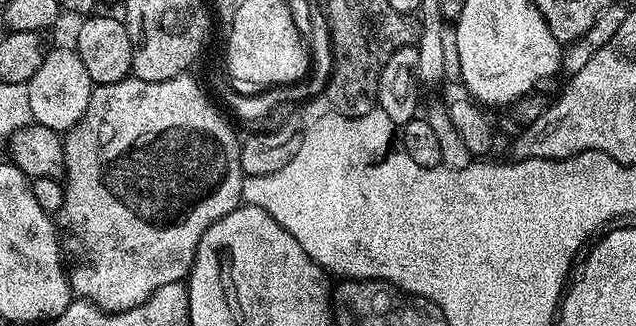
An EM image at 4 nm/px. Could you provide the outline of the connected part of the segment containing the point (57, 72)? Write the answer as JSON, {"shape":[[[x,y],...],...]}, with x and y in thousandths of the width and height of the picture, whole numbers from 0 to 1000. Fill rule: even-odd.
{"shape":[[[115,147],[83,150],[74,160],[69,193],[63,193],[63,218],[50,230],[41,261],[49,362],[58,380],[80,396],[83,408],[97,414],[115,396],[127,365],[132,340],[138,340],[138,304],[145,252],[132,193],[126,193],[126,169]]]}

